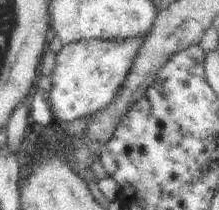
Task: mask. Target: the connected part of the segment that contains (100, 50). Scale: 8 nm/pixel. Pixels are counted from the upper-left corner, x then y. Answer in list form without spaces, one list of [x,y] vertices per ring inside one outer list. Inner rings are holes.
[[[145,36],[120,40],[89,38],[63,44],[56,53],[56,64],[50,76],[52,89],[45,96],[51,107],[53,122],[65,126],[79,117],[93,115],[110,106],[120,94],[125,78],[145,40]]]

